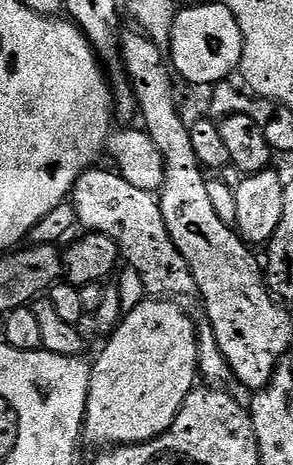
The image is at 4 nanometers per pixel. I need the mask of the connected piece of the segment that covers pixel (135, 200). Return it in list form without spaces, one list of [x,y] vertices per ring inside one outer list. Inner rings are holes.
[[[88,169],[80,173],[75,184],[72,185],[69,194],[70,205],[75,210],[75,218],[78,226],[88,232],[109,237],[119,246],[122,262],[128,263],[139,274],[143,282],[146,294],[151,297],[179,297],[186,287],[192,286],[191,273],[187,270],[187,262],[181,257],[179,250],[173,245],[163,218],[159,213],[159,204],[156,196],[150,191],[142,191],[133,185],[129,185],[123,176],[111,171],[99,171],[100,169]]]

